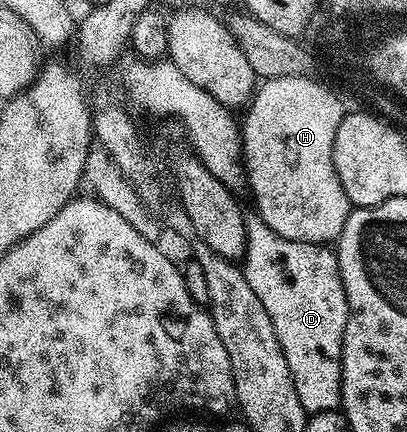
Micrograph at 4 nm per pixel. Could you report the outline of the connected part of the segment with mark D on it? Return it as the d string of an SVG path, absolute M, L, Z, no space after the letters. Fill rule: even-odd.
M250 214L246 216L244 273L253 293L260 298L272 320L304 410L308 414L335 411L342 403L342 343L350 313L338 269L337 251L324 244L292 242L288 238L280 238L280 234L273 232L257 214Z

